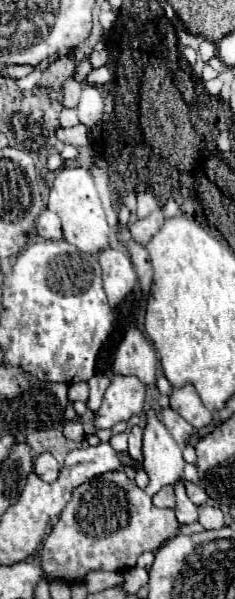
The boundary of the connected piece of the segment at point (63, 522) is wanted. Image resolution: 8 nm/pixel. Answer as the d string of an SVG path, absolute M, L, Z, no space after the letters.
M123 470L95 476L73 490L71 502L61 512L51 534L43 542L41 566L49 576L65 582L79 582L89 570L129 570L141 552L155 552L175 536L175 514L171 508L157 508Z

